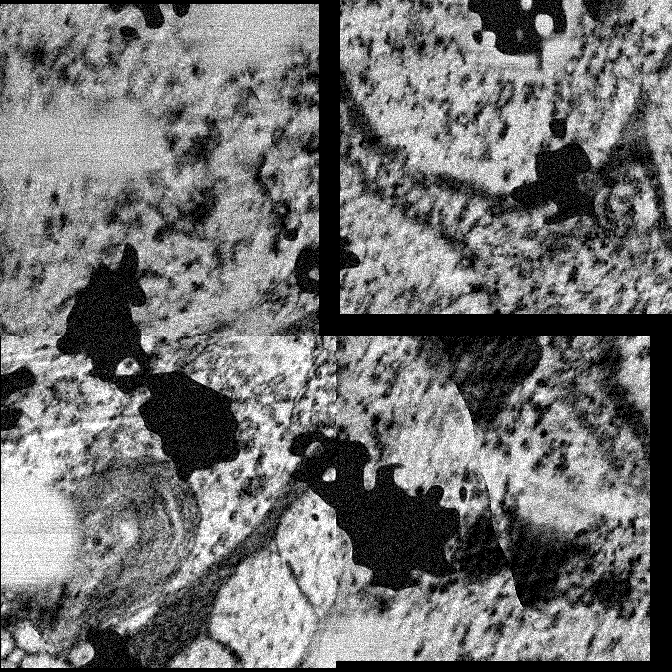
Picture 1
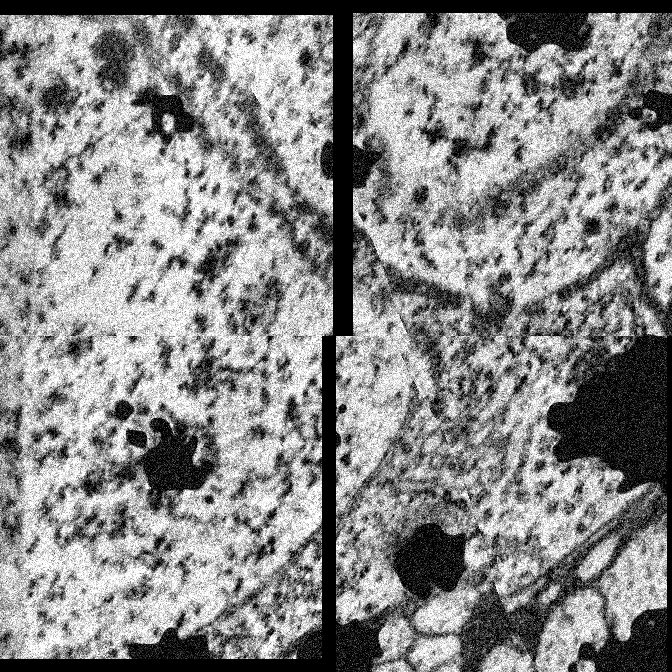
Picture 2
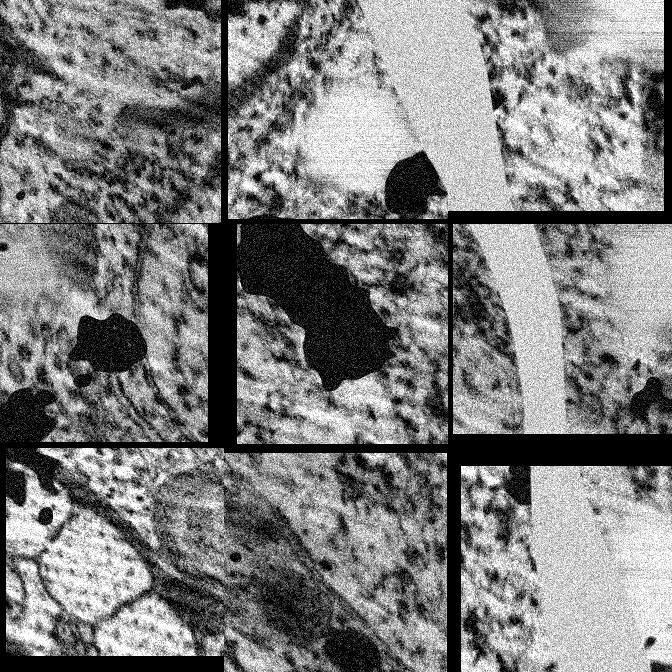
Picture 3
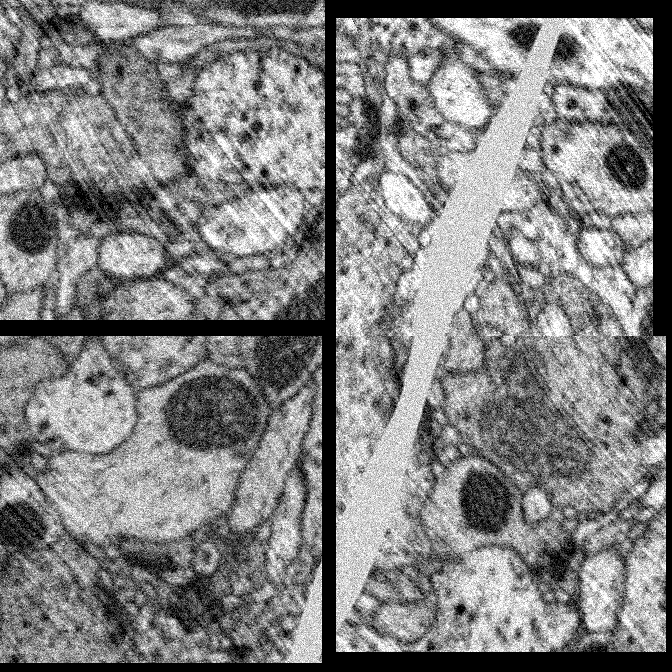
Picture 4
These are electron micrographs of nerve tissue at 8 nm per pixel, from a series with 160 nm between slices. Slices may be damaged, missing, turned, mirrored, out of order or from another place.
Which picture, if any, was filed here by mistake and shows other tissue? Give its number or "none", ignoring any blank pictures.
4

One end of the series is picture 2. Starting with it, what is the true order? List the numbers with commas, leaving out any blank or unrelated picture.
2, 1, 3

